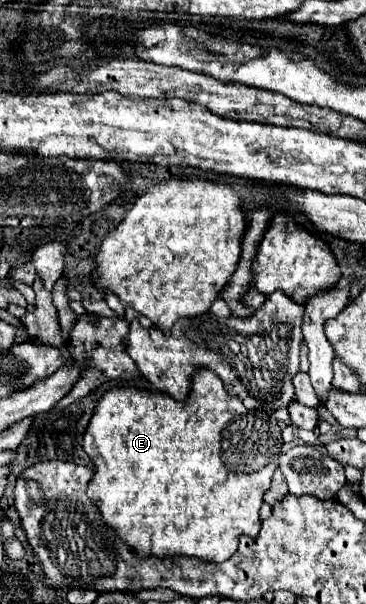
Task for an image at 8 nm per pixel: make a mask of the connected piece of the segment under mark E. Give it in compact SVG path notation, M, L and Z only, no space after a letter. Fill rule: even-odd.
M199 367L193 371L191 375L191 391L189 397L185 401L175 401L171 395L165 393L151 393L147 389L137 389L137 387L129 387L129 385L121 385L121 387L113 387L109 389L103 399L99 401L99 405L95 407L95 413L85 429L83 435L83 449L87 451L87 455L91 457L93 465L95 465L95 475L87 487L87 497L101 509L103 519L109 527L113 527L117 531L117 535L121 539L127 541L127 545L147 557L147 555L155 555L155 557L169 557L169 555L191 555L191 557L199 557L203 561L227 561L235 551L237 551L237 543L239 543L239 535L249 535L249 537L257 537L259 527L261 527L261 515L259 509L263 505L263 495L265 491L271 487L271 479L275 469L279 467L279 455L281 455L281 447L283 447L283 437L281 437L281 429L277 423L271 421L271 415L267 411L255 409L253 413L241 403L239 397L233 397L225 391L221 379L207 367Z

